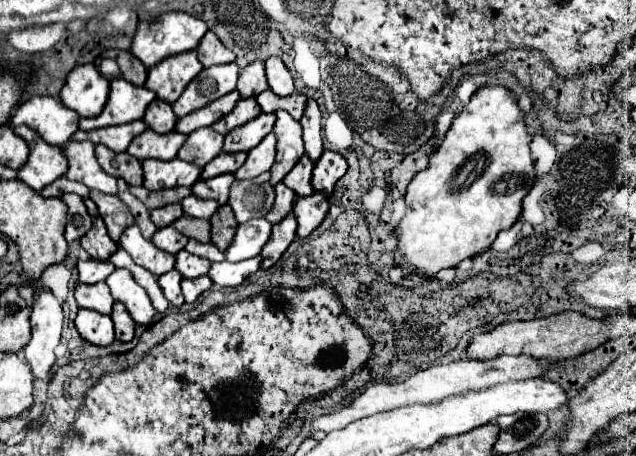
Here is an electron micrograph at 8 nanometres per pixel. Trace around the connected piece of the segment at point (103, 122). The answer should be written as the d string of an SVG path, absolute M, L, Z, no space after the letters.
M114 79L110 83L110 97L104 107L104 111L98 117L82 119L80 129L92 131L100 127L112 127L112 125L124 125L132 123L144 117L146 107L156 99L156 93L152 93L146 87L132 85L124 79Z

